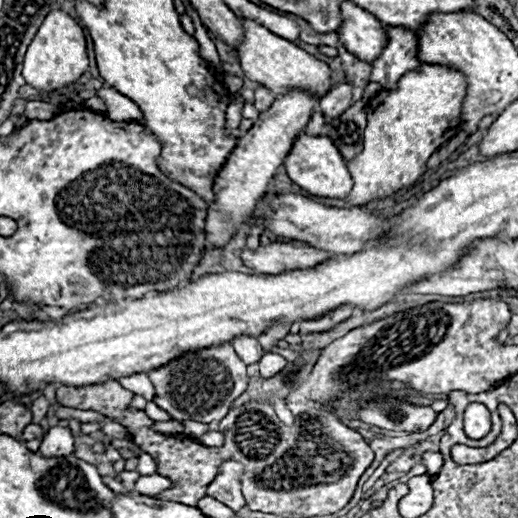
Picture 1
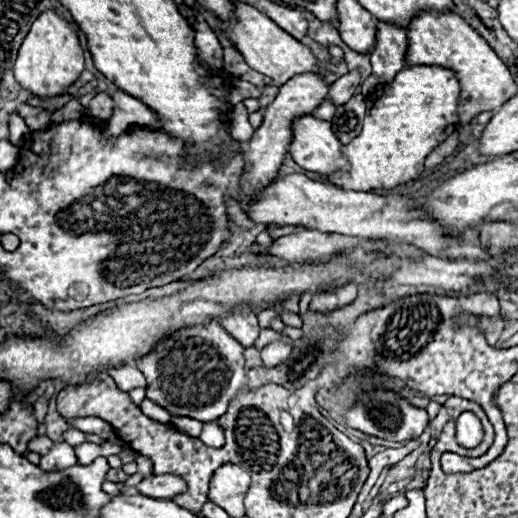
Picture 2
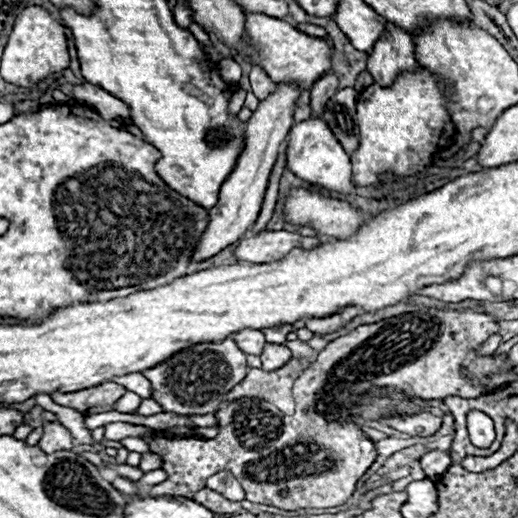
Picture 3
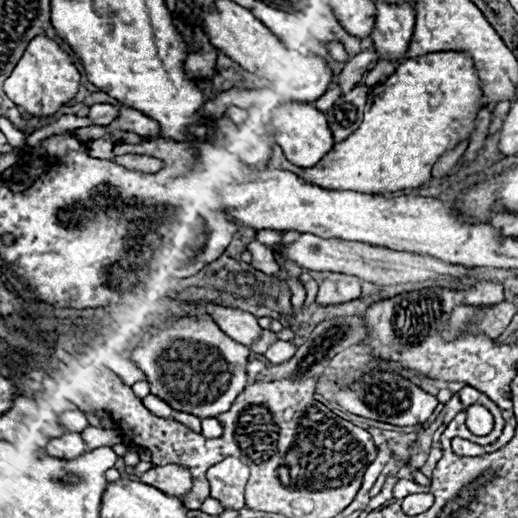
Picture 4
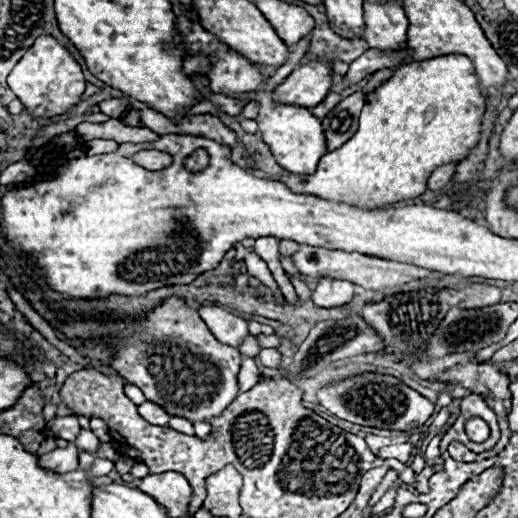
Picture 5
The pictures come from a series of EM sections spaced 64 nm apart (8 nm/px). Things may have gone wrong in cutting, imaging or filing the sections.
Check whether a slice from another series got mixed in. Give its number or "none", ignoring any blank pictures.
none

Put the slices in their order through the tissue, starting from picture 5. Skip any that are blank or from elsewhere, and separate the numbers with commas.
5, 4, 2, 1, 3

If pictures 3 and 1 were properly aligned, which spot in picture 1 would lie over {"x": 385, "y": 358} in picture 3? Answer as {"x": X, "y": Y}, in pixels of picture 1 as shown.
{"x": 383, "y": 359}

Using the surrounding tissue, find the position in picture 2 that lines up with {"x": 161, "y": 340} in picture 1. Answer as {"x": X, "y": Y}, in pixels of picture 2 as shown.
{"x": 155, "y": 330}

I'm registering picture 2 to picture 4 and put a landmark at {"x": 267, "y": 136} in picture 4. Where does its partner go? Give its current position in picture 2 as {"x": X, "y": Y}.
{"x": 276, "y": 142}

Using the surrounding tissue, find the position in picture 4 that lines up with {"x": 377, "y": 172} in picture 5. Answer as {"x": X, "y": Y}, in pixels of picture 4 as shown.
{"x": 382, "y": 165}

